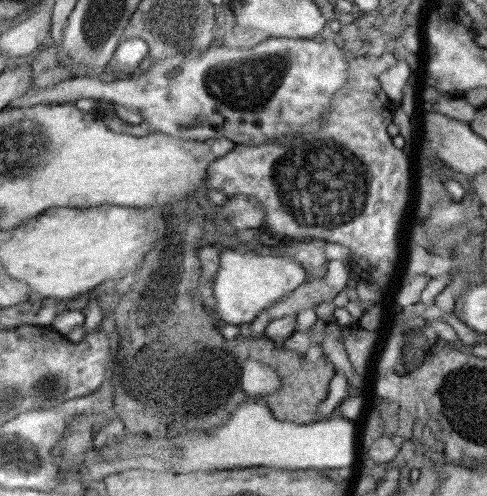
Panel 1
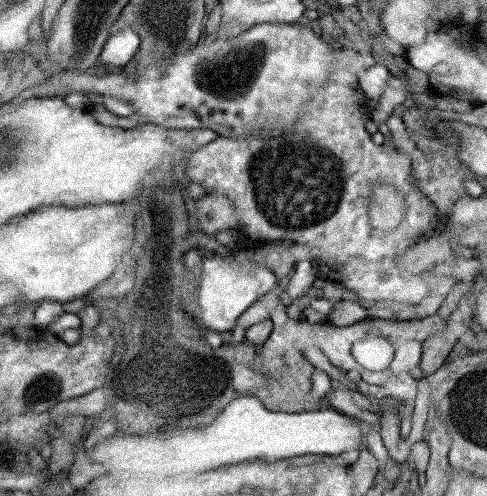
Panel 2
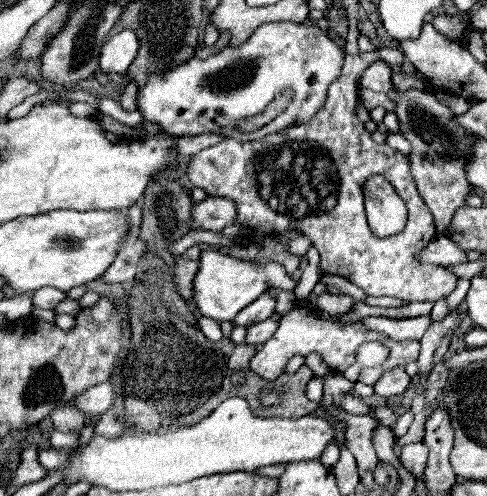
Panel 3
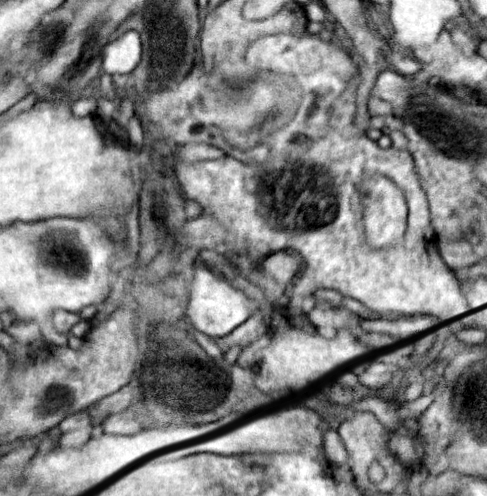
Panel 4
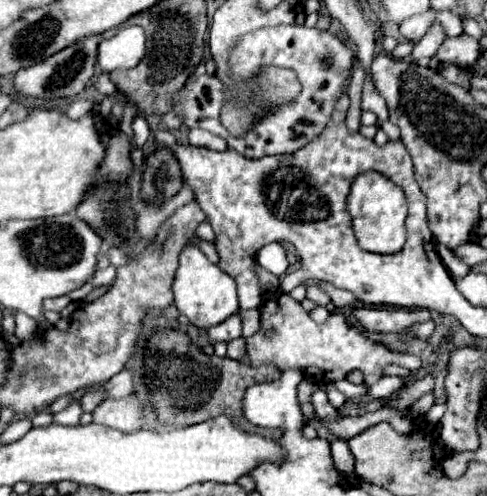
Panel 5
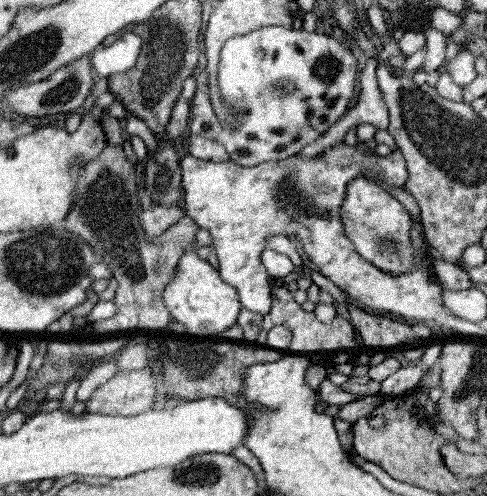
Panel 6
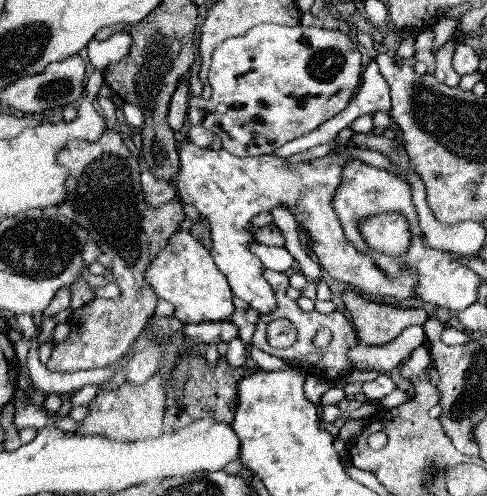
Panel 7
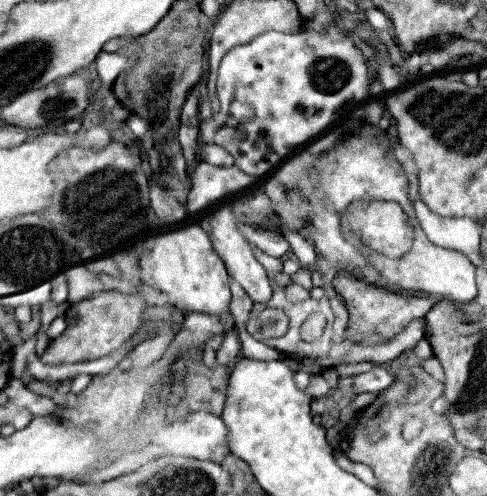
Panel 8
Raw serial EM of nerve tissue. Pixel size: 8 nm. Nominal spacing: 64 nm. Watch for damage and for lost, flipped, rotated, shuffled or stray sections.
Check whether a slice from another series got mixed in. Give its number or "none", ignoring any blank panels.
none

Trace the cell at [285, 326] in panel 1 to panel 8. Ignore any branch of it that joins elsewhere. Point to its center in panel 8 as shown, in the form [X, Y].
[229, 351]

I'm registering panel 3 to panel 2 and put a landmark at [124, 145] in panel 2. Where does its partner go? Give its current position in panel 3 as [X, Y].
[131, 154]

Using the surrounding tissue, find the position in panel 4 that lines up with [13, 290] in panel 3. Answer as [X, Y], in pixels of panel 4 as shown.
[25, 311]

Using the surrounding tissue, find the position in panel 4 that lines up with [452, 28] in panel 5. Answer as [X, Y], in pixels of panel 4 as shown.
[465, 51]

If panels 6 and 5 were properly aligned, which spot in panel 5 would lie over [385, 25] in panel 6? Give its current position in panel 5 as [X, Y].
[384, 12]

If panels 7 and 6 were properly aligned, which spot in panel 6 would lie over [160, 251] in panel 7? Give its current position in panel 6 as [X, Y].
[165, 269]

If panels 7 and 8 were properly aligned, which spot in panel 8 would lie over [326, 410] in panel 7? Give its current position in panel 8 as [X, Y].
[320, 402]

